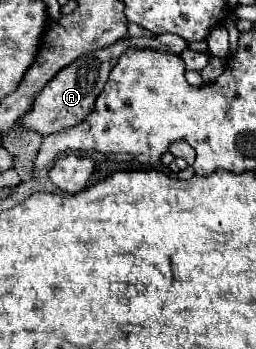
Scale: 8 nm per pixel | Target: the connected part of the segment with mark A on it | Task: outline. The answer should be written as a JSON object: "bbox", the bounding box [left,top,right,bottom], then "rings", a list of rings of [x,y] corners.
{"bbox":[20,35,186,135],"rings":[[[154,35],[154,37],[138,37],[138,39],[122,39],[116,41],[114,45],[96,49],[94,53],[86,53],[82,55],[78,61],[74,61],[74,65],[68,65],[66,69],[62,69],[62,73],[58,73],[50,85],[46,85],[46,89],[42,89],[42,93],[36,97],[30,113],[22,115],[20,123],[24,129],[30,131],[38,131],[42,135],[78,125],[80,121],[86,119],[86,115],[92,111],[94,101],[98,97],[98,93],[102,91],[104,83],[108,81],[108,75],[112,71],[112,67],[116,65],[118,57],[128,51],[128,49],[158,49],[158,51],[168,51],[168,53],[182,53],[186,49],[186,41],[178,35]]]}

